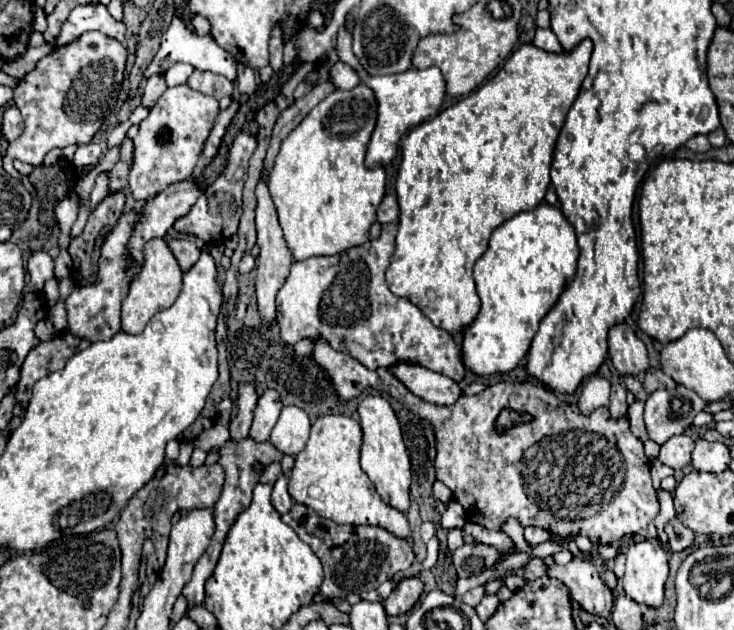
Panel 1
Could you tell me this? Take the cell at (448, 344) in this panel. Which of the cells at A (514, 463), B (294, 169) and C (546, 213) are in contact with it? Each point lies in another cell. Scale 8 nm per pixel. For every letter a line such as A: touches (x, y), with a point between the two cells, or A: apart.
A: touches (348, 355)
B: touches (332, 254)
C: touches (461, 360)

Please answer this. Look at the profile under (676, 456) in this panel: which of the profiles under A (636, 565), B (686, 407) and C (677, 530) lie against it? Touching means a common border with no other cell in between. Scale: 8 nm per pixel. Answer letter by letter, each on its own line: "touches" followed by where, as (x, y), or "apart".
A: apart
B: touches (674, 436)
C: apart

